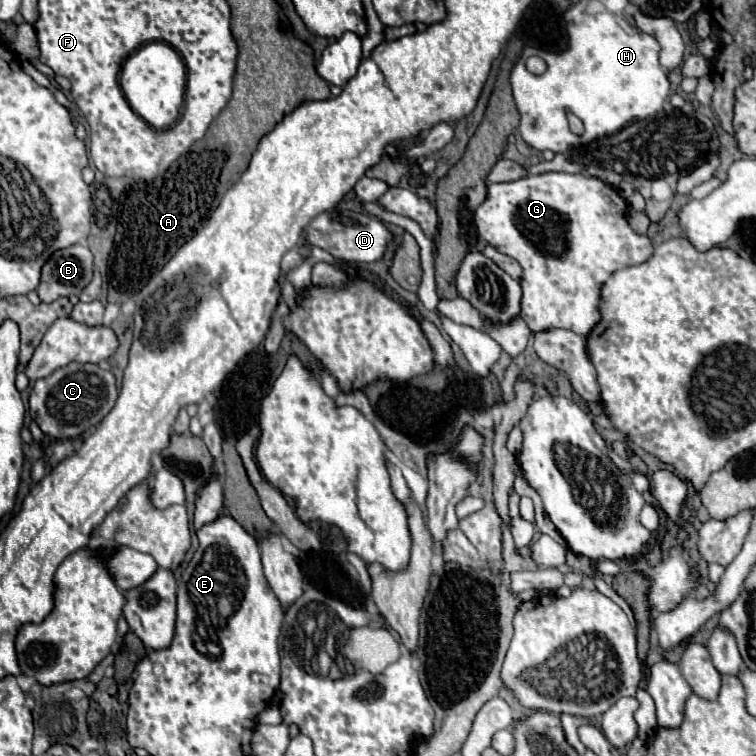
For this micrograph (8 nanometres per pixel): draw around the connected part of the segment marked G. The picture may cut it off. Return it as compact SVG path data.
M545 172L515 182L489 184L487 198L475 210L475 226L483 240L521 264L521 316L531 332L565 328L587 336L601 320L601 288L607 278L619 268L643 264L653 256L651 240L645 234L637 234L627 222L625 196L595 176Z

